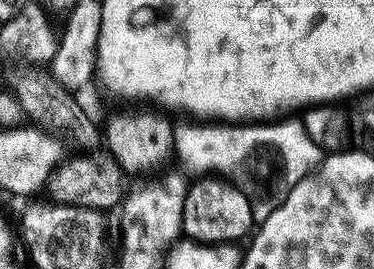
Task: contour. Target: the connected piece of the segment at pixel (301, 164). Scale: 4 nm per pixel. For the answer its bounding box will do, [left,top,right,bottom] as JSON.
[172,119,322,223]

